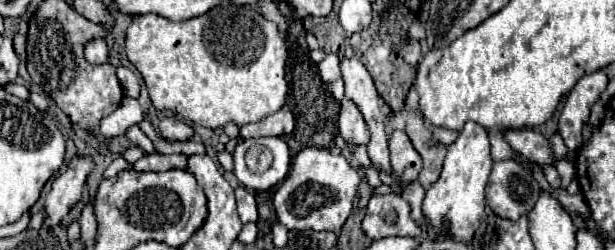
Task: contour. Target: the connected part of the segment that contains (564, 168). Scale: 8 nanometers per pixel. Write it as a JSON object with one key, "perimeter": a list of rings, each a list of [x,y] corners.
{"perimeter":[[[560,158],[560,162],[556,164],[556,170],[558,170],[560,178],[562,178],[562,188],[566,188],[566,186],[570,184],[570,180],[574,178],[574,174],[576,174],[574,164],[572,164],[572,162],[568,162],[566,158]]]}

